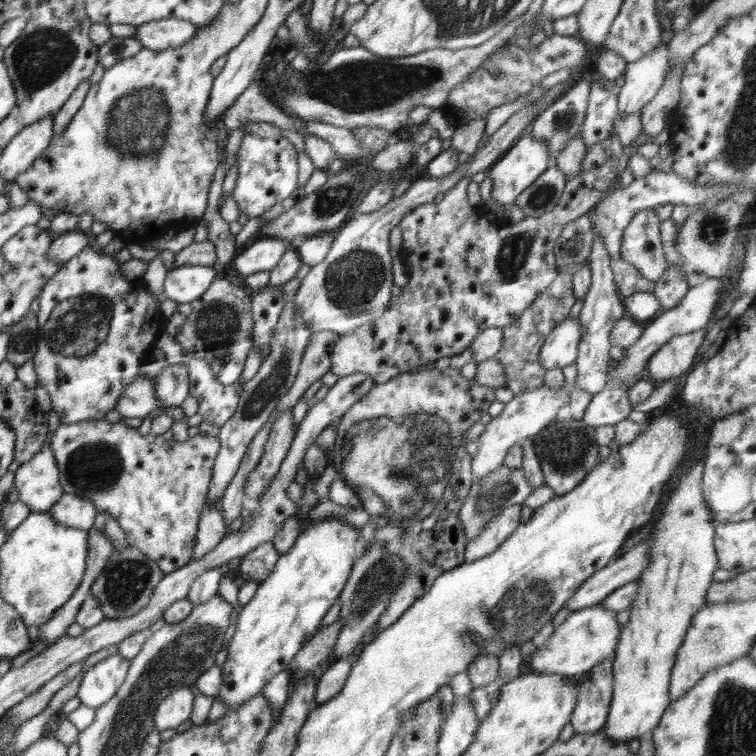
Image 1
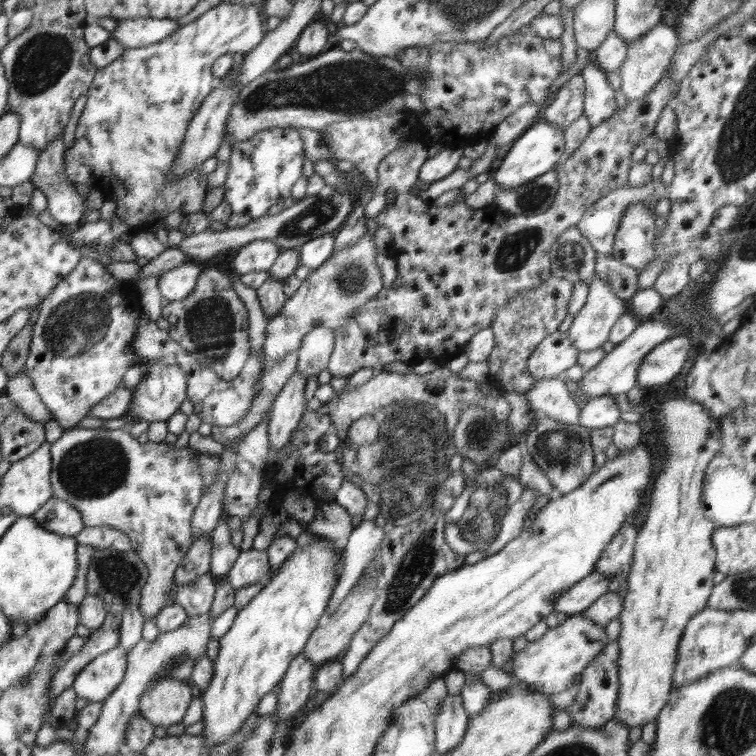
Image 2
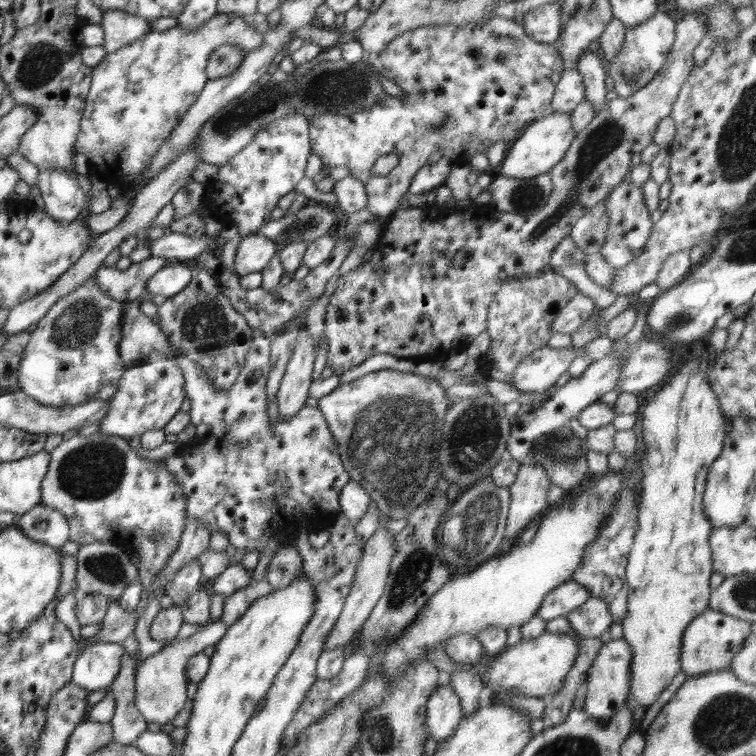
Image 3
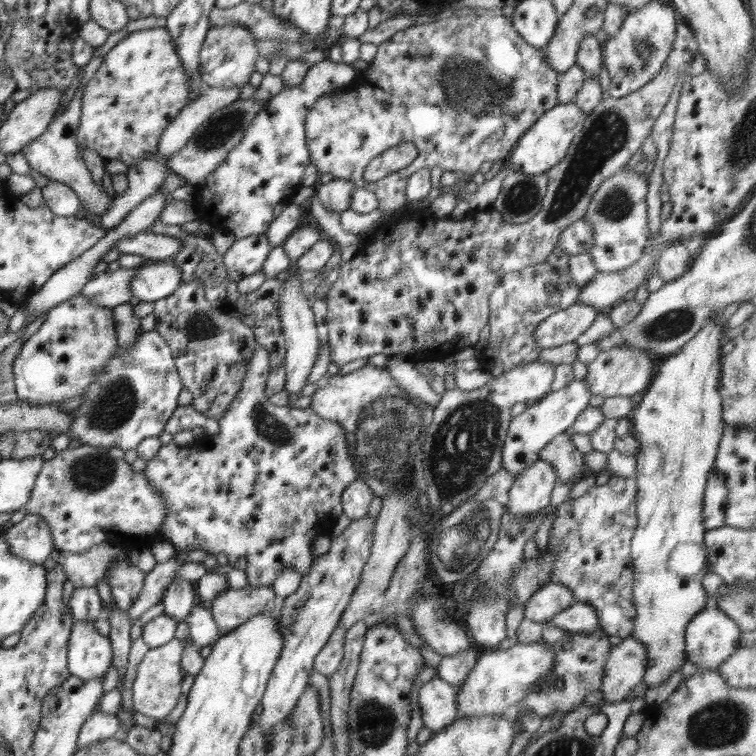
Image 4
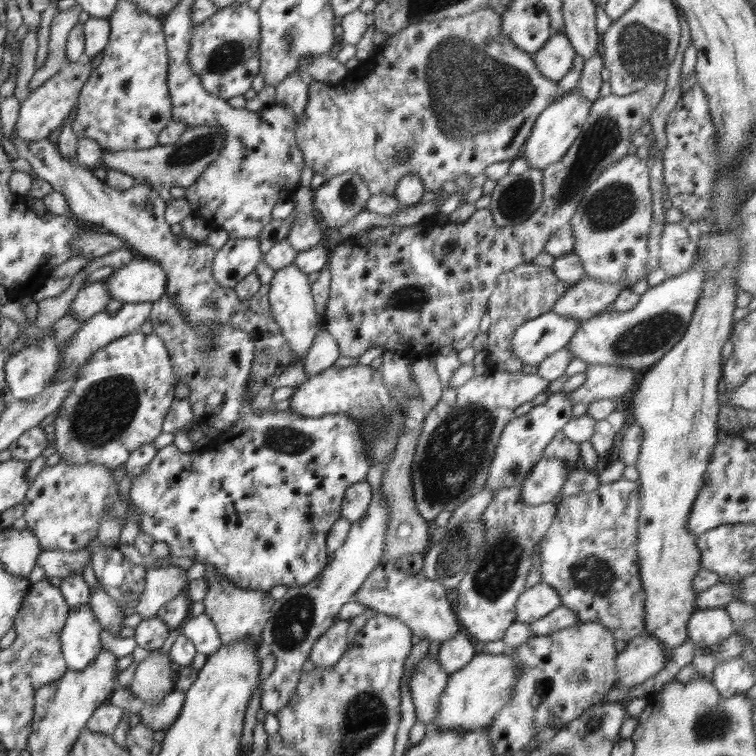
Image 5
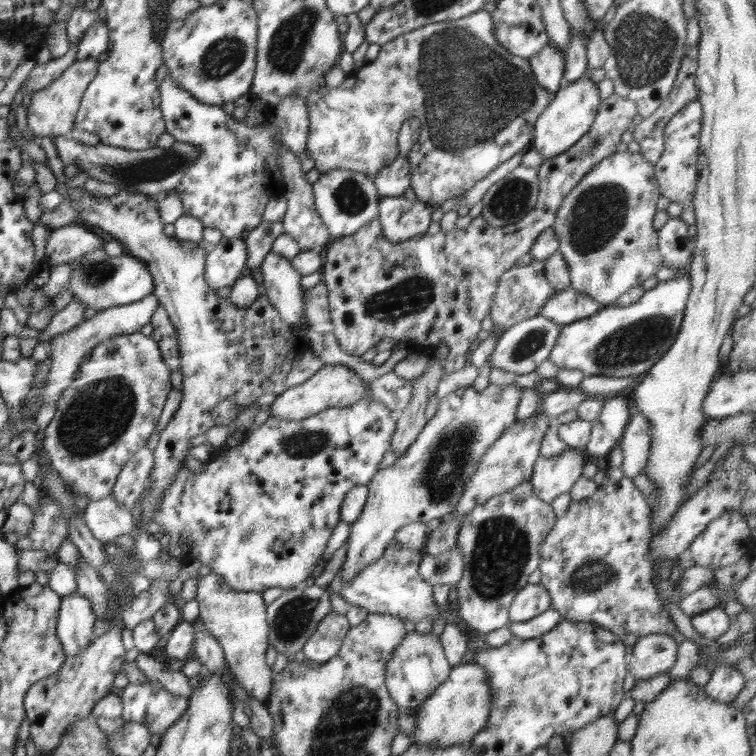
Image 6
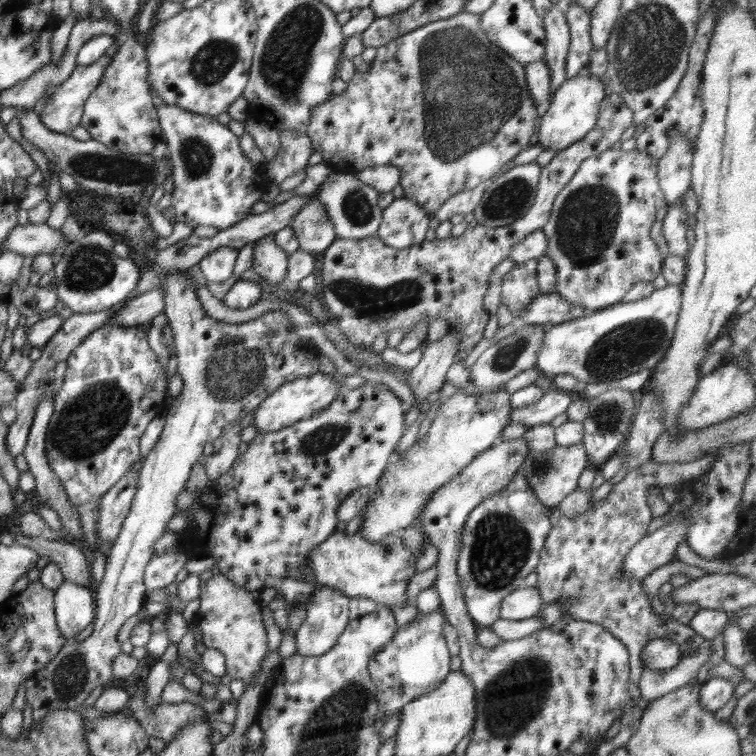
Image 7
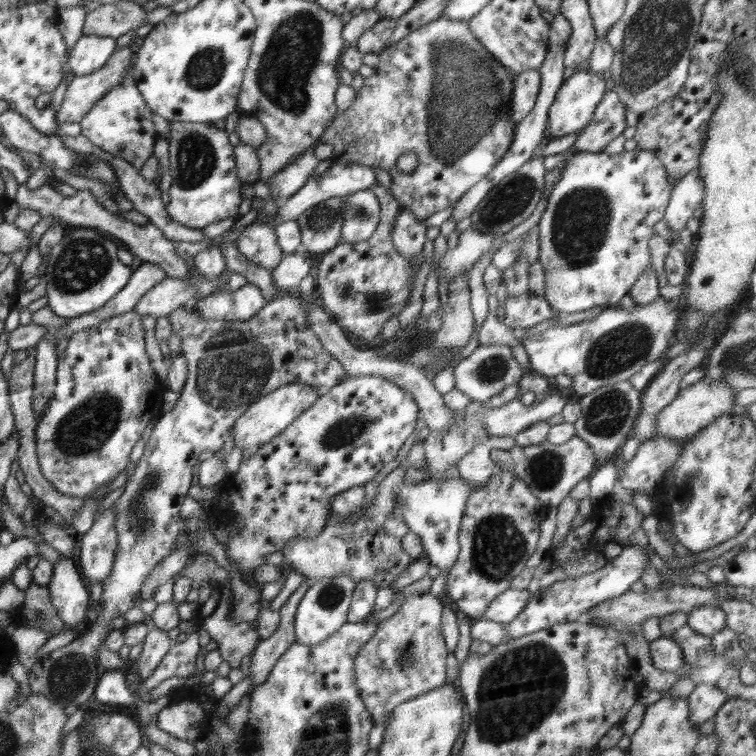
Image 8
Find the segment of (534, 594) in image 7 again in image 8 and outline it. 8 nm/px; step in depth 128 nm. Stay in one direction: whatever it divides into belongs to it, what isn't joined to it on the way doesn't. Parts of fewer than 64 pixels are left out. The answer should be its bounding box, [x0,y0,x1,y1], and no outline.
[483,588,532,625]

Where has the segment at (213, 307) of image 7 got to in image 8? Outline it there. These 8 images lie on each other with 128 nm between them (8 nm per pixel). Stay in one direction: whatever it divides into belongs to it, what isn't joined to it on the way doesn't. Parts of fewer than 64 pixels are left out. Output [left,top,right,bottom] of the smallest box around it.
[14,184,192,279]

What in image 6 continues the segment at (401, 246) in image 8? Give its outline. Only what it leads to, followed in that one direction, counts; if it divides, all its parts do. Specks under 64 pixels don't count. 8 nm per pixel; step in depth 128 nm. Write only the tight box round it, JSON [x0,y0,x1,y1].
[378,196,433,243]

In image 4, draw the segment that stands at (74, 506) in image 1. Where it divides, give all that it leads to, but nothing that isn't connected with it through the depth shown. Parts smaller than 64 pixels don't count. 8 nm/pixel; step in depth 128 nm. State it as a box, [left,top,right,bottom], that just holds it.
[3,514,55,564]

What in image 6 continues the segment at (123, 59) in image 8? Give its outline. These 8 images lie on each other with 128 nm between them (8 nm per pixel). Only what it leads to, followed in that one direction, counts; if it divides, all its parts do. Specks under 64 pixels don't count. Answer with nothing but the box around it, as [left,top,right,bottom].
[27,59,97,138]

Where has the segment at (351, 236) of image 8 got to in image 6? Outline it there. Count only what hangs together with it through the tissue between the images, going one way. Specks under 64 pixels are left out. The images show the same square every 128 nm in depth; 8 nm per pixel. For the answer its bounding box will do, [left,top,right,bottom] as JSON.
[313,170,379,240]

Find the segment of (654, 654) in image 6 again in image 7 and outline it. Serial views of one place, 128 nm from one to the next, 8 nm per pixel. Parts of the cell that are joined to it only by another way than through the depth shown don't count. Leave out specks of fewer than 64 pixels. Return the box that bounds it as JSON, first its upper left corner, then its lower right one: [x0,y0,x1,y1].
[641,638,682,671]

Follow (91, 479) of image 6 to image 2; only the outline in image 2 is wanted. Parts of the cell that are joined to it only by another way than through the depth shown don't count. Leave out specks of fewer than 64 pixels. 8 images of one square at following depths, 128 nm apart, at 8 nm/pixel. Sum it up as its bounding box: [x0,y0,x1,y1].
[126,363,187,423]

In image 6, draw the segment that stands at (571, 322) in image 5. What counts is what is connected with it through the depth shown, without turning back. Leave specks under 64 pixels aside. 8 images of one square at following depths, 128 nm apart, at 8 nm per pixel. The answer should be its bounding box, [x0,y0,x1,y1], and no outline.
[488,314,561,375]

